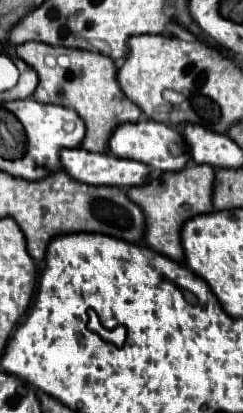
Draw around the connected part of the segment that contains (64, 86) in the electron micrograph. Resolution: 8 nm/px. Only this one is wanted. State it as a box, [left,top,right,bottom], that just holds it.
[17,43,141,153]

